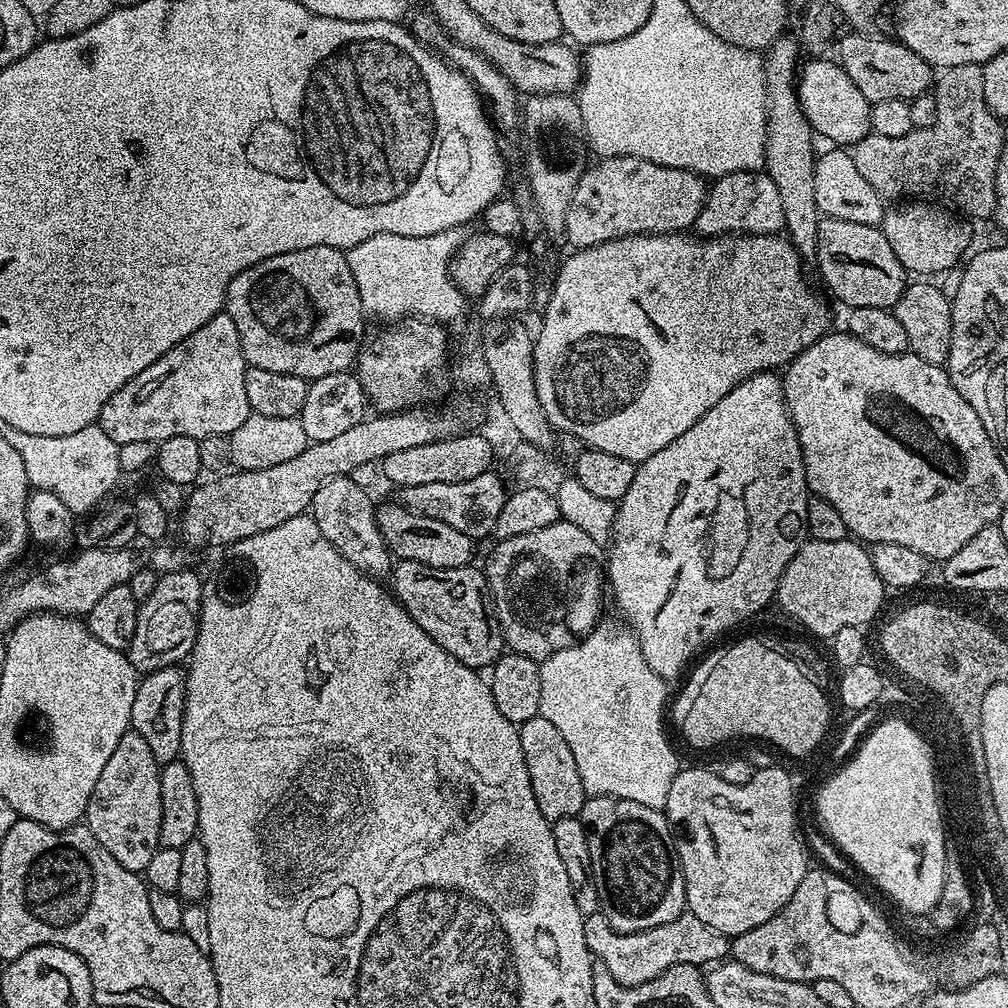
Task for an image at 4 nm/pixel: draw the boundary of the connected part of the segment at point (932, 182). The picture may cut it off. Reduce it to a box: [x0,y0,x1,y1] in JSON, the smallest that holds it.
[851,64,1006,221]

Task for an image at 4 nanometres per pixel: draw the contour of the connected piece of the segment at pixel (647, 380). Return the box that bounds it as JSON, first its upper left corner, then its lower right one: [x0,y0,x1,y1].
[532,232,830,465]

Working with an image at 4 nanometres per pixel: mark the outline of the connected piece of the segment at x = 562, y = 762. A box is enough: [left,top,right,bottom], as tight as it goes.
[518,715,586,822]

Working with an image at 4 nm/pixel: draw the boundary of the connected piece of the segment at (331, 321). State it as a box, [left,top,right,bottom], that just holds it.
[226,246,366,381]

